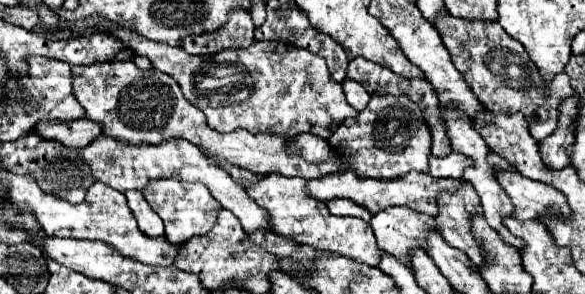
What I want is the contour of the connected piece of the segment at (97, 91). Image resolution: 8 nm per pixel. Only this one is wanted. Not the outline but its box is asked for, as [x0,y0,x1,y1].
[73,60,345,180]

